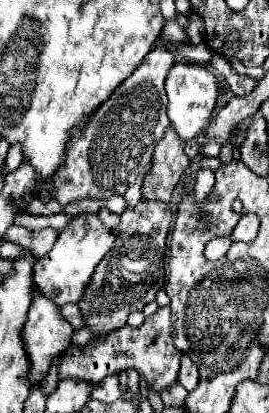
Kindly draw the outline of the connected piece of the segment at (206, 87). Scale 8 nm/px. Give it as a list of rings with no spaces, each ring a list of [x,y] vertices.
[[[176,63],[166,77],[166,95],[168,95],[168,119],[170,119],[170,123],[174,125],[174,129],[178,131],[178,135],[184,141],[190,141],[200,131],[204,131],[210,123],[212,109],[214,109],[216,97],[218,97],[216,77],[210,71],[206,71],[206,67],[202,67],[202,65]]]

